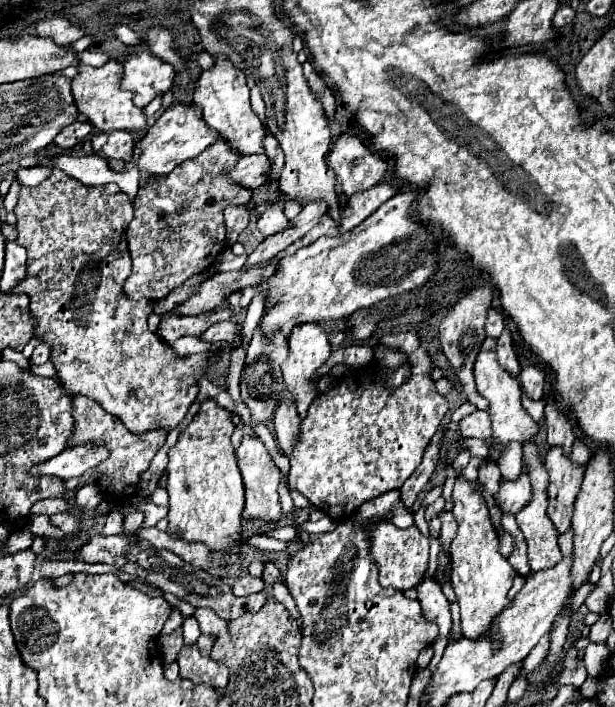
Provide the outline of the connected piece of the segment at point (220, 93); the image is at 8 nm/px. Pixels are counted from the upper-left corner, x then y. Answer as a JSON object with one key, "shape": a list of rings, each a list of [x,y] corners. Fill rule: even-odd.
{"shape":[[[216,58],[216,66],[200,74],[194,90],[194,102],[202,108],[206,124],[220,132],[220,136],[228,142],[230,150],[234,150],[240,156],[266,152],[262,146],[262,140],[266,136],[266,126],[252,112],[246,74],[234,68],[234,64],[230,64],[228,58]]]}

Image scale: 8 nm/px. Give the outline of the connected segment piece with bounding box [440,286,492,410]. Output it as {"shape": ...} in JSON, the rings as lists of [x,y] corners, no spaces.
{"shape":[[[484,286],[484,288],[478,288],[478,290],[472,290],[468,292],[464,298],[460,298],[454,308],[448,312],[448,316],[442,320],[440,324],[440,344],[442,344],[442,352],[448,360],[448,364],[454,368],[454,374],[462,386],[462,392],[466,394],[466,400],[472,402],[476,408],[480,410],[486,410],[486,400],[476,392],[476,386],[474,386],[474,376],[472,376],[472,368],[474,368],[474,360],[476,360],[476,354],[484,342],[484,332],[482,332],[482,324],[484,324],[484,318],[486,318],[486,312],[490,308],[490,302],[492,302],[492,288]]]}

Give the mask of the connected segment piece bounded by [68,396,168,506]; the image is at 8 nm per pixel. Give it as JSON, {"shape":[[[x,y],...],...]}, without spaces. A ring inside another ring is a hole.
{"shape":[[[74,396],[72,418],[74,418],[74,430],[72,430],[72,436],[68,438],[68,446],[80,446],[80,444],[94,442],[94,446],[104,446],[110,452],[110,456],[104,462],[100,462],[98,478],[94,478],[94,482],[98,482],[98,486],[104,492],[114,494],[114,506],[124,506],[130,500],[134,500],[134,496],[138,494],[140,476],[148,470],[150,460],[166,442],[168,430],[158,428],[158,430],[144,432],[140,436],[132,434],[130,430],[126,430],[126,426],[116,416],[108,414],[96,400],[86,398],[86,396]]]}

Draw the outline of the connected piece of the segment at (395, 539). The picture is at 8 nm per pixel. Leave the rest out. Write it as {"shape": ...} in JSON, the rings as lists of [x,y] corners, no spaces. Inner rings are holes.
{"shape":[[[374,522],[366,528],[370,536],[370,556],[378,566],[378,582],[380,586],[410,590],[416,588],[424,580],[424,572],[428,566],[428,540],[420,534],[416,524],[408,528],[398,528],[390,522]]]}

